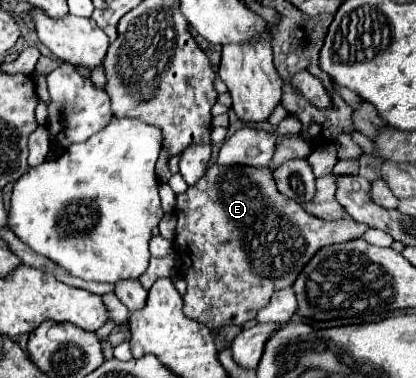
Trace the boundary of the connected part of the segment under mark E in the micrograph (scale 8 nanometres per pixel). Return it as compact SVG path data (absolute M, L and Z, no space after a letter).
M211 165L207 175L195 187L189 187L185 193L177 195L175 253L181 261L181 277L187 283L183 313L209 329L243 325L255 319L257 311L269 303L275 291L291 287L299 271L303 271L311 255L315 255L321 247L357 239L367 229L369 227L355 223L351 217L323 221L309 215L299 203L277 191L271 169L255 169L247 165Z

